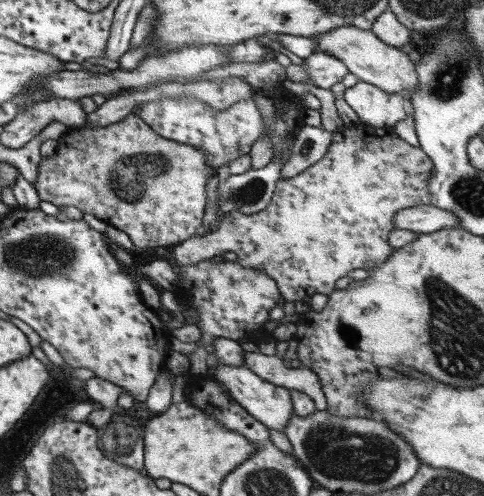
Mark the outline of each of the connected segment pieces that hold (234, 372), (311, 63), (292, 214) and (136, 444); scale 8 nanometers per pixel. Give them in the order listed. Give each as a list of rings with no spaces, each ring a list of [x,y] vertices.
[[[221,364],[209,368],[209,375],[229,390],[236,402],[240,403],[251,415],[254,415],[264,426],[285,432],[287,422],[294,414],[292,399],[288,388],[276,386],[260,378],[246,366]]]
[[[316,51],[304,59],[303,70],[320,88],[330,89],[349,73],[347,66],[335,56]]]
[[[355,122],[354,126],[349,130],[342,128],[336,131],[336,133],[332,133],[332,145],[328,147],[329,151],[324,155],[324,158],[320,158],[318,162],[312,164],[309,168],[294,176],[294,178],[278,179],[272,198],[264,210],[254,214],[242,214],[237,210],[226,213],[216,232],[207,232],[202,238],[194,236],[173,246],[172,252],[169,254],[171,261],[180,265],[188,265],[198,263],[223,252],[235,252],[239,264],[246,268],[255,268],[273,278],[273,281],[278,285],[279,291],[283,296],[282,301],[284,302],[304,300],[304,298],[310,298],[314,294],[326,294],[329,296],[335,290],[334,284],[336,284],[336,281],[347,276],[346,274],[350,270],[363,268],[368,271],[371,268],[382,266],[393,251],[393,247],[388,244],[388,237],[395,230],[395,214],[405,208],[429,204],[429,180],[432,177],[432,173],[434,173],[434,164],[432,164],[430,157],[420,147],[410,146],[408,142],[404,142],[400,136],[396,135],[395,129],[395,127],[374,129],[368,125]]]
[[[136,401],[129,409],[124,409],[117,404],[112,407],[111,422],[97,430],[96,445],[98,449],[100,449],[108,459],[142,471],[147,477],[150,477],[147,474],[144,462],[144,438],[146,438],[144,432],[146,432],[146,424],[148,424],[152,418],[158,418],[158,416],[162,416],[162,414],[164,414],[164,412],[150,410],[146,401]]]

